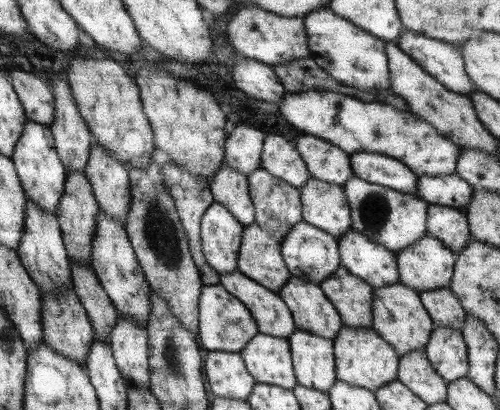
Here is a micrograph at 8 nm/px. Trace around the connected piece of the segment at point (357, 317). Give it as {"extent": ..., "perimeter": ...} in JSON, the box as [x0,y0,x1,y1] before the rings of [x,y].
{"extent":[318,266,372,326],"perimeter":[[[339,266],[318,287],[337,311],[344,326],[372,326],[372,288],[366,282]]]}

